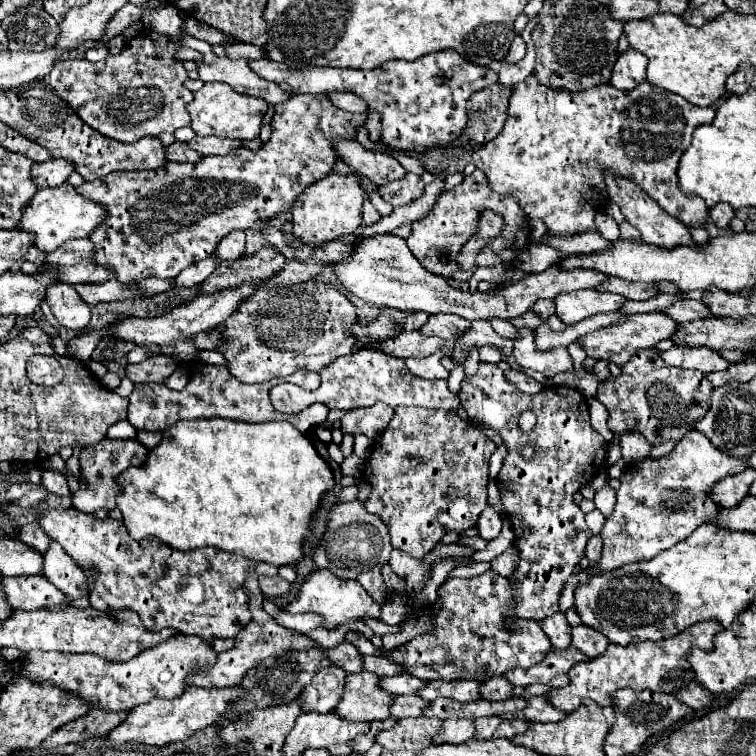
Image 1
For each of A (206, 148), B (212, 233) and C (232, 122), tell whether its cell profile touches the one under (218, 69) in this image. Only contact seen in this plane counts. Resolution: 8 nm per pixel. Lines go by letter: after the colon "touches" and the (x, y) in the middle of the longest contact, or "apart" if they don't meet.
A: apart
B: touches (282, 101)
C: touches (238, 91)

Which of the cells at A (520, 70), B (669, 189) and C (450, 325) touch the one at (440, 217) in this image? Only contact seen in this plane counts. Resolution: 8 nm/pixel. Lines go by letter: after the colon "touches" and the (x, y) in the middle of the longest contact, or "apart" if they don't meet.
A: apart
B: touches (503, 193)
C: apart

